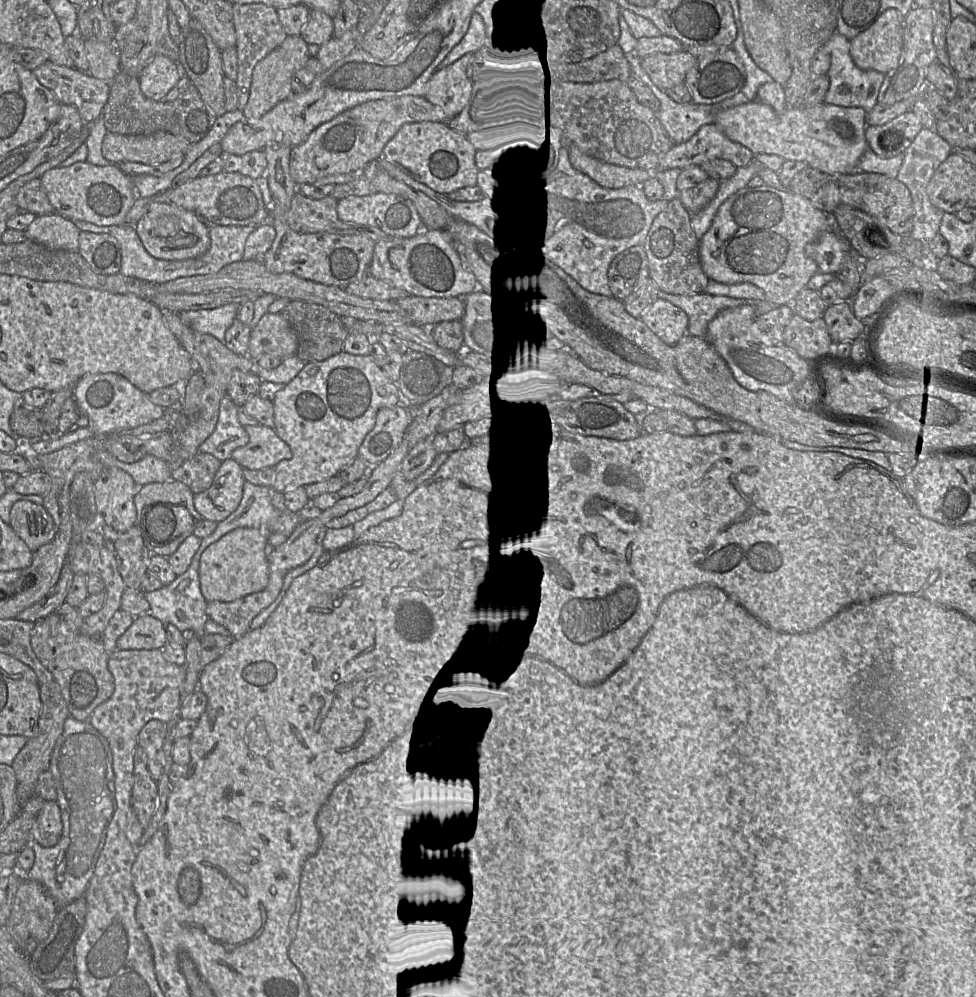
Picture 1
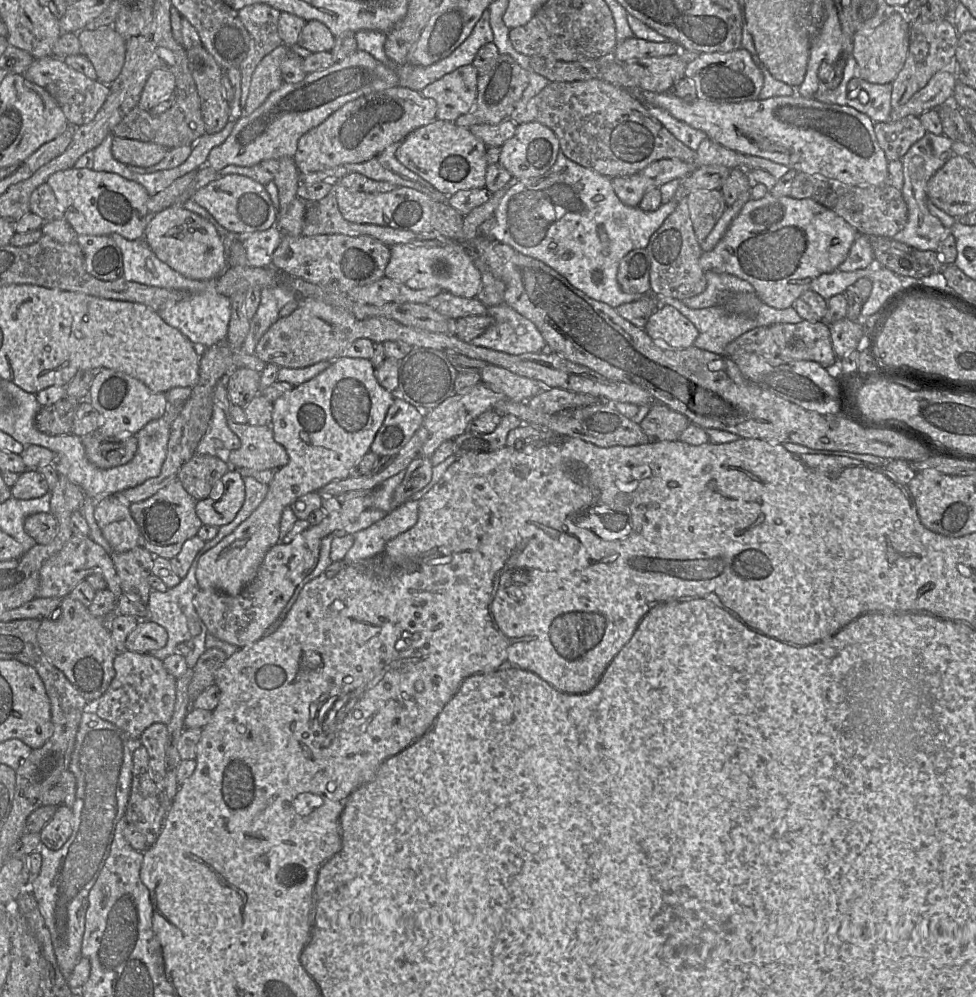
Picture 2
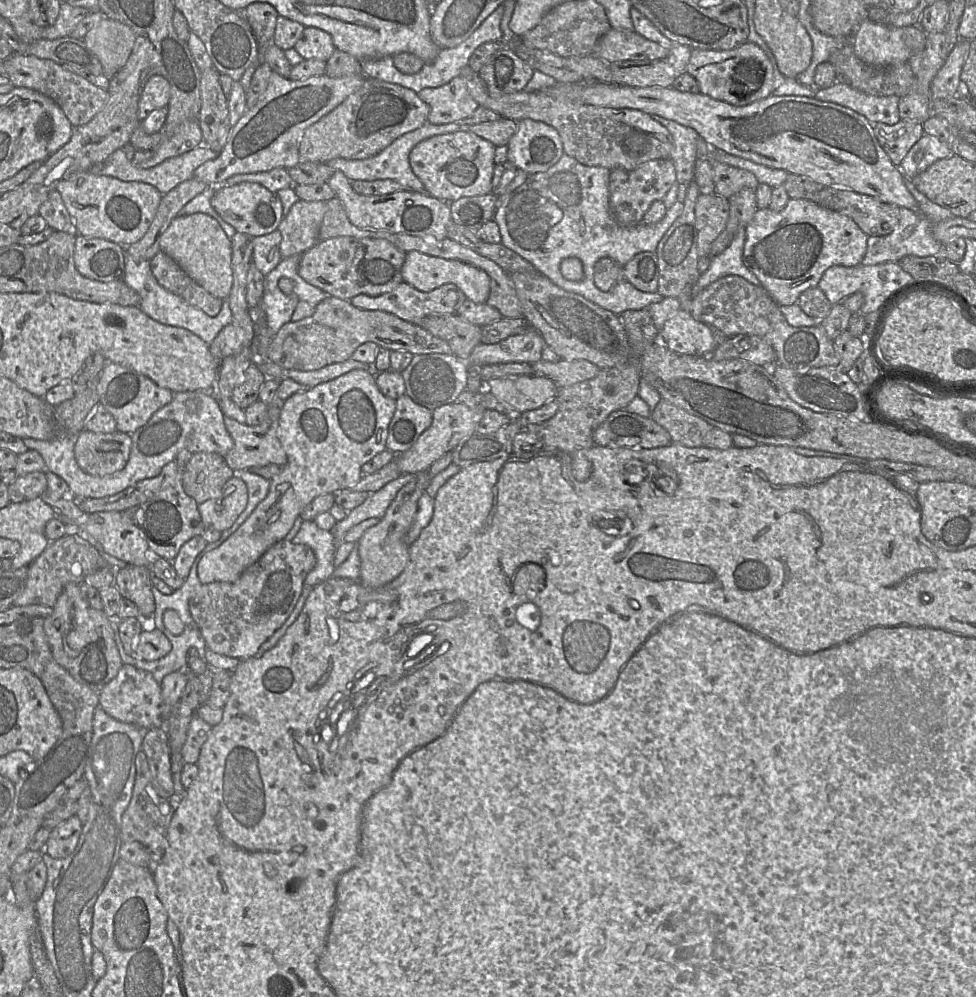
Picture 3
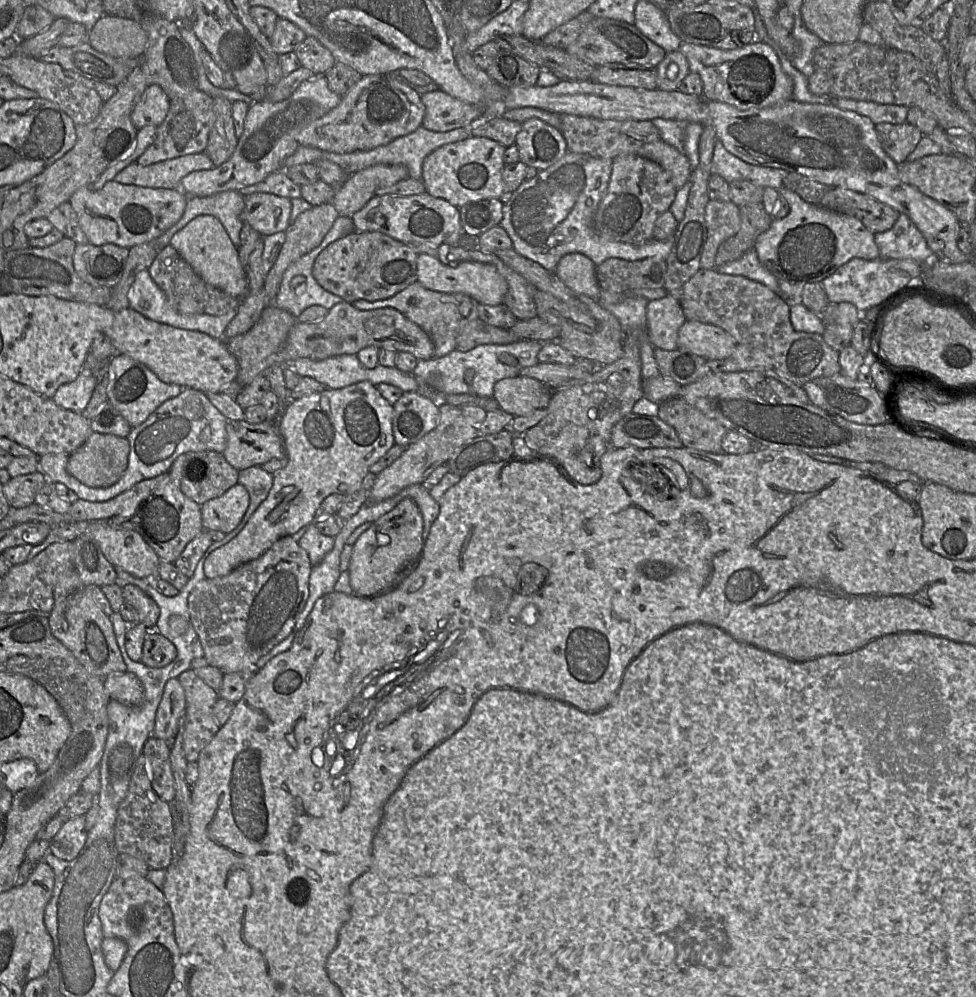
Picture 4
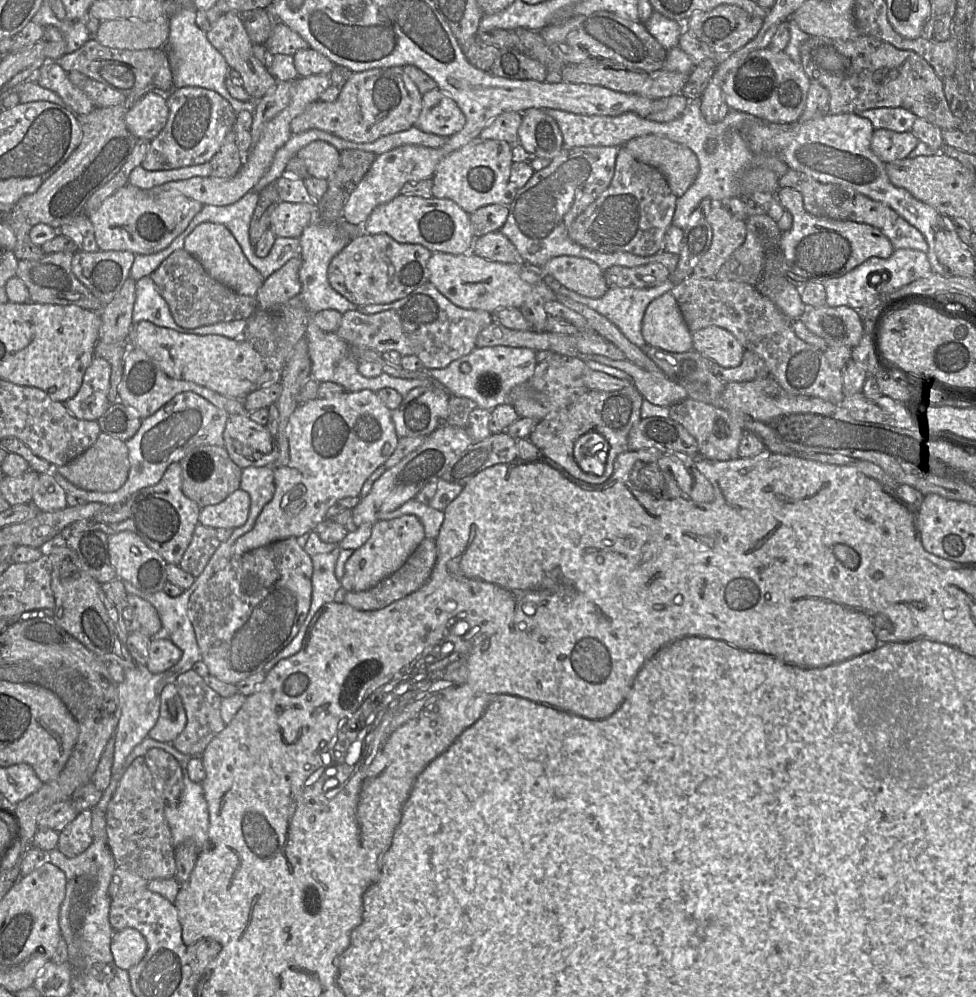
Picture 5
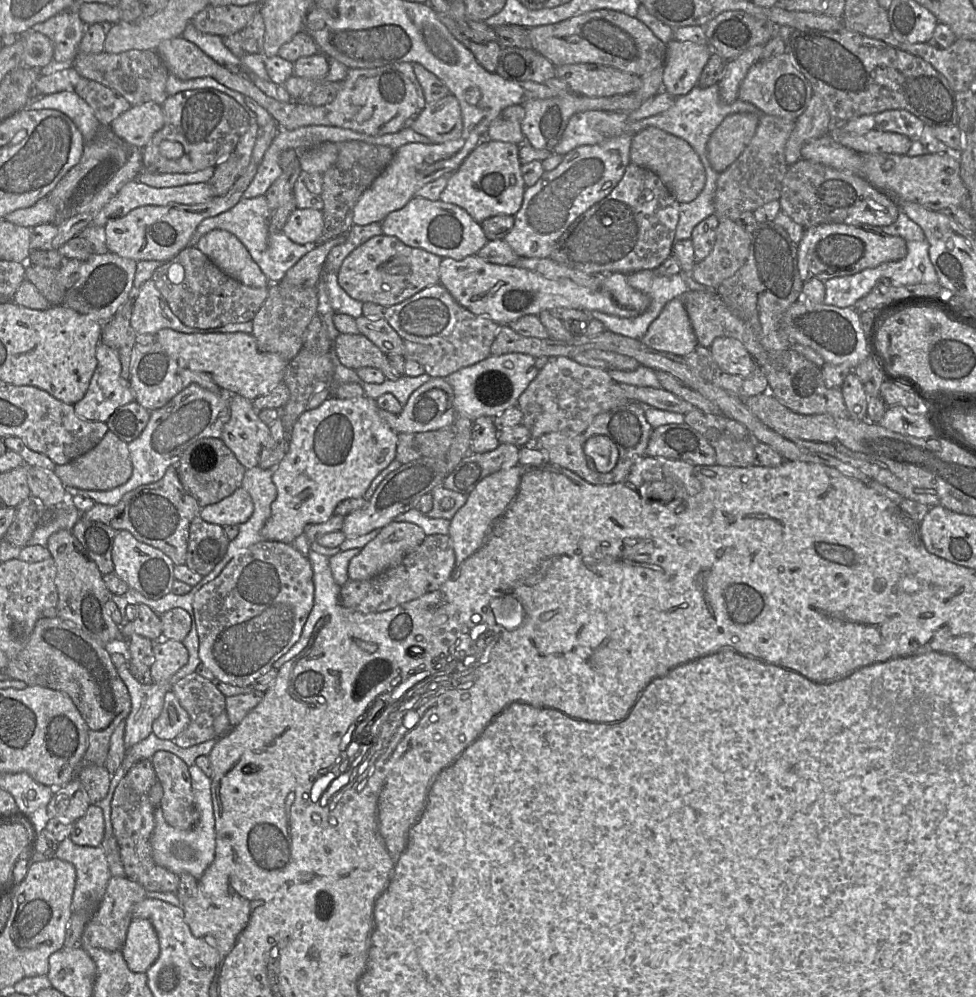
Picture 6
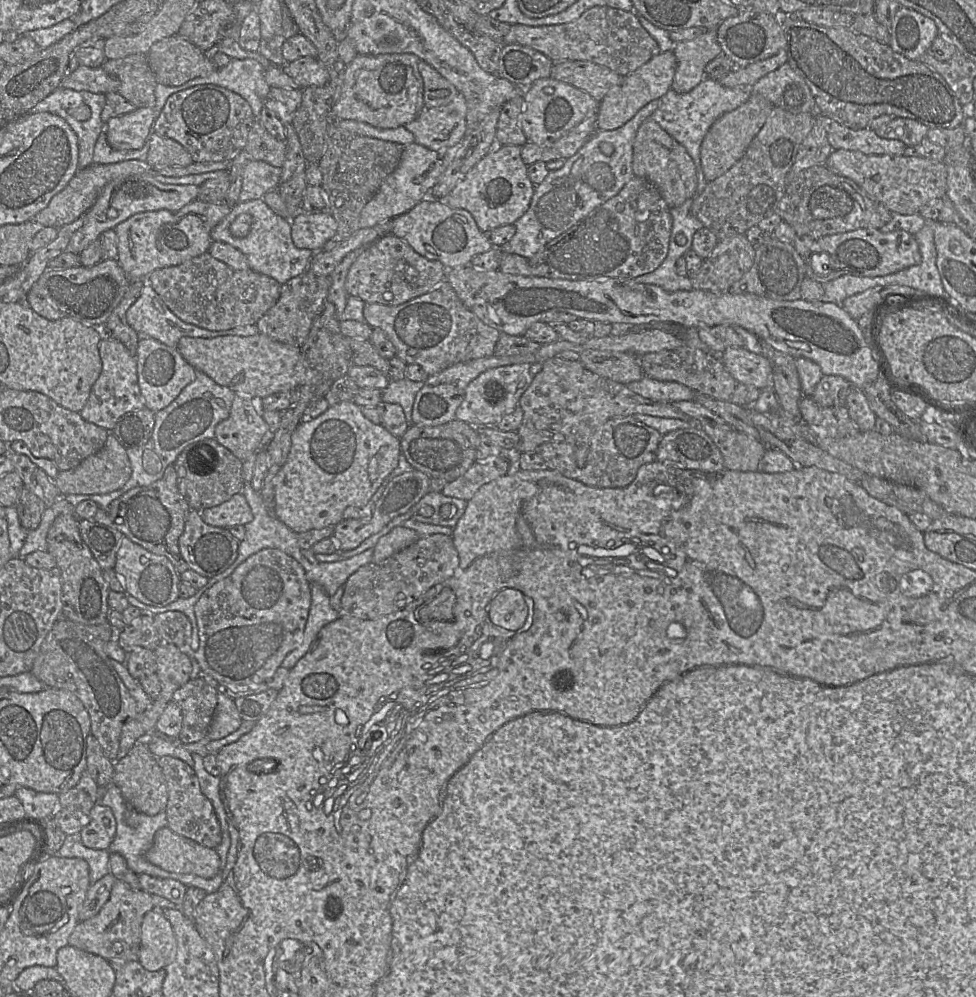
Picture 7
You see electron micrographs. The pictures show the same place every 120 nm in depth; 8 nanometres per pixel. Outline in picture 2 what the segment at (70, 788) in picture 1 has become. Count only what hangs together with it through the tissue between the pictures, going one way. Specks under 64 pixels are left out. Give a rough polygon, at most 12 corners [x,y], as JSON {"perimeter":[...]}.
{"perimeter":[[82,714],[73,831],[28,888],[66,980],[140,742]]}

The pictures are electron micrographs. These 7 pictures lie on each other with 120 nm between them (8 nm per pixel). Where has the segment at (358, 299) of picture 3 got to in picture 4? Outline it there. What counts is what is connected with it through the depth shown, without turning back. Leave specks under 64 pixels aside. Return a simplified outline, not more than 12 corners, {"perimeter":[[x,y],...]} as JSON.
{"perimeter":[[419,282],[358,310],[391,307],[434,344],[433,357],[456,347],[463,321],[479,303],[464,293],[429,290]]}

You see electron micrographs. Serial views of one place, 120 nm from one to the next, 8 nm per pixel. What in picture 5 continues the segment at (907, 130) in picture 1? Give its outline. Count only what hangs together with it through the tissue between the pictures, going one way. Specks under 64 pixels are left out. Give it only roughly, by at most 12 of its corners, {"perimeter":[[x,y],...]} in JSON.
{"perimeter":[[874,130],[871,150],[885,164],[908,158],[911,132]]}

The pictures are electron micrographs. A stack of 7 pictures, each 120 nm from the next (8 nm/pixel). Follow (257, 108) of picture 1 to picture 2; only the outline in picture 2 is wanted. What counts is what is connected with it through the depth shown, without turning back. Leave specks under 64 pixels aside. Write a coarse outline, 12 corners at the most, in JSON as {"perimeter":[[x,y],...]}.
{"perimeter":[[281,44],[257,65],[242,116],[254,112],[283,84]]}

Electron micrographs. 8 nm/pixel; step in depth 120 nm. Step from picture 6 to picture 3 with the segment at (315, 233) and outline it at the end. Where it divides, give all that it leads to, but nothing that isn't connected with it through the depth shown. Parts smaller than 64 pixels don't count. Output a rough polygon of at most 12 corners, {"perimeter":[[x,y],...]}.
{"perimeter":[[255,182],[216,187],[211,205],[237,232],[275,231],[278,195]]}

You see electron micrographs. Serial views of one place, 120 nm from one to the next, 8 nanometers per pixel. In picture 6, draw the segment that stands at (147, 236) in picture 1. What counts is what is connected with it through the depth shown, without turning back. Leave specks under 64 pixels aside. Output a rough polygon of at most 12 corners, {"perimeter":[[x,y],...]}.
{"perimeter":[[211,230],[195,247],[245,286],[271,285],[245,246]]}

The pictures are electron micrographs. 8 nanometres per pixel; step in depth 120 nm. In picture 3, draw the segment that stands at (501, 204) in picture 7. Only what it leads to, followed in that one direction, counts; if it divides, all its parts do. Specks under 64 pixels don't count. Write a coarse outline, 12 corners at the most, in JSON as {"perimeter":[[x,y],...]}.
{"perimeter":[[462,128],[419,142],[409,163],[451,203],[491,193],[495,149]]}

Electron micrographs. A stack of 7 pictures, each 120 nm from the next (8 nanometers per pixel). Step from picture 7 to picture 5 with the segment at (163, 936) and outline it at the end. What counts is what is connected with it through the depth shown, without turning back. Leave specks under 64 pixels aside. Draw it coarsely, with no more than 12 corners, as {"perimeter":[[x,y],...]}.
{"perimeter":[[138,930],[114,931],[115,964],[128,971],[145,956],[147,942]]}

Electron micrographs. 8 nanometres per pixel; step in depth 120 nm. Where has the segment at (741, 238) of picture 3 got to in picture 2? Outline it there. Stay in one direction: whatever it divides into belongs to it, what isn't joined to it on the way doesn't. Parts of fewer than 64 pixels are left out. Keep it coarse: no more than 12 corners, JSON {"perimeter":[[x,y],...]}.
{"perimeter":[[705,271],[706,289],[681,300],[693,309],[720,304],[731,293],[755,292],[732,274]]}

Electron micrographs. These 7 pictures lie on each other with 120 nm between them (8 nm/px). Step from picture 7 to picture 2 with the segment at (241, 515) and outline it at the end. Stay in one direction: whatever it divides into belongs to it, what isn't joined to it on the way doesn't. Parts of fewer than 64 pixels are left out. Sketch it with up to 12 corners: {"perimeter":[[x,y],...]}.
{"perimeter":[[230,468],[223,492],[196,501],[202,524],[230,523],[245,500],[242,476]]}

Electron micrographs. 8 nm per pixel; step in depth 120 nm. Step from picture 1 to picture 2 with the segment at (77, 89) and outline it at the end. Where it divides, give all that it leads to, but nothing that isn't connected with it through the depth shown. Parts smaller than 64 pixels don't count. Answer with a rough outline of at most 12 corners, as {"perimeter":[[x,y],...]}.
{"perimeter":[[36,58],[22,74],[44,88],[73,127],[91,122],[109,85]]}

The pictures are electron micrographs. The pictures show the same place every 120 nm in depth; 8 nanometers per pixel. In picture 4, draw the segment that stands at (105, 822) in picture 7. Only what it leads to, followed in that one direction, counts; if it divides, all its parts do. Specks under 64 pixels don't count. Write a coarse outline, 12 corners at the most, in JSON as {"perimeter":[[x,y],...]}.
{"perimeter":[[85,815],[65,821],[49,841],[59,859],[75,859],[87,839]]}

